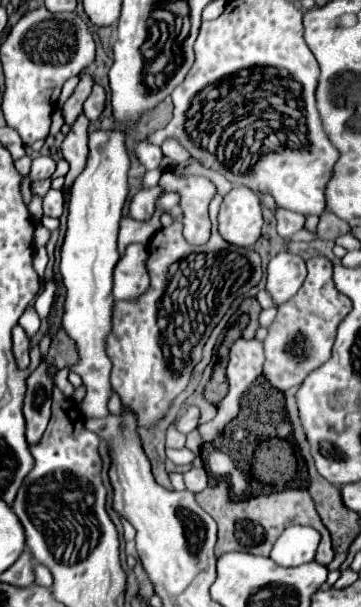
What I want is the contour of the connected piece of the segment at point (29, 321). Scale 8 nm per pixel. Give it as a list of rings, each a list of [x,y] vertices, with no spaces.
[[[28,306],[28,308],[24,310],[24,314],[22,314],[22,318],[20,318],[20,326],[26,330],[26,334],[28,334],[30,338],[38,332],[38,328],[40,328],[40,316],[36,314],[34,306]]]

